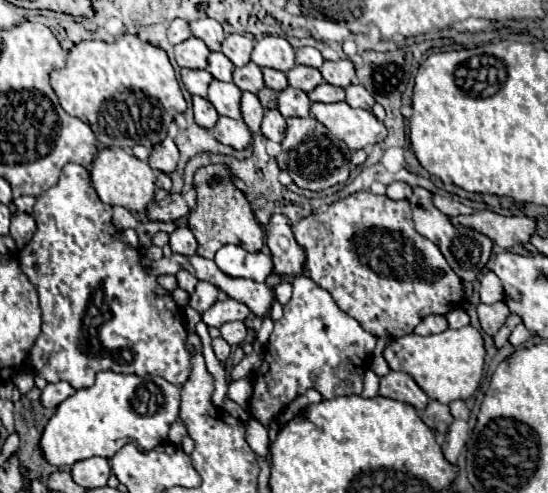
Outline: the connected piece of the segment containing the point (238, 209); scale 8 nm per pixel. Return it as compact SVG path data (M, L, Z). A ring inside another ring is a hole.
M207 165L195 173L195 189L197 189L197 209L189 215L189 229L193 231L199 249L199 255L205 259L213 259L219 247L225 243L241 245L247 251L259 251L263 247L263 229L253 217L253 209L245 195L231 183L231 173L223 165Z

